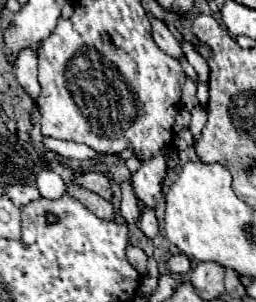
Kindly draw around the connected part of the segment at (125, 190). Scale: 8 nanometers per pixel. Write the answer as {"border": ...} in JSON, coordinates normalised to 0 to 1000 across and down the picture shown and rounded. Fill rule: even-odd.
{"border":[[[484,596],[484,603],[469,609],[469,623],[477,623],[477,682],[469,682],[469,709],[492,722],[500,742],[516,742],[516,735],[531,735],[539,715],[547,715],[539,656],[531,656],[523,623],[508,616],[500,596]]]}

